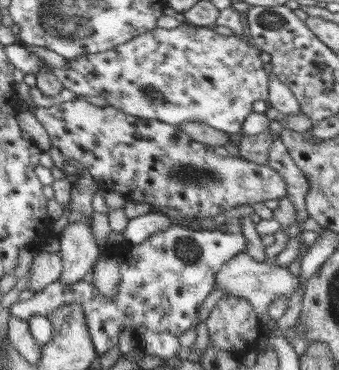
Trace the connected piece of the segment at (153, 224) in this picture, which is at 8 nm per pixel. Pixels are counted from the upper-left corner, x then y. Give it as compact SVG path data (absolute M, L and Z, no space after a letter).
M146 213L137 218L133 218L127 224L126 230L121 236L129 244L141 244L149 236L159 231L165 231L174 223L166 216L165 213Z

